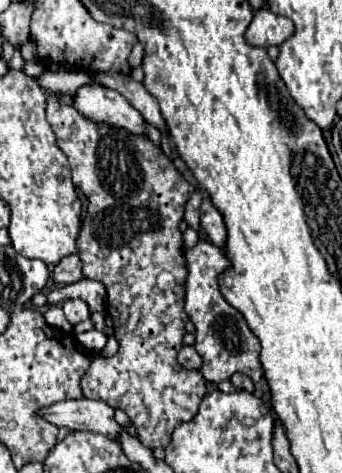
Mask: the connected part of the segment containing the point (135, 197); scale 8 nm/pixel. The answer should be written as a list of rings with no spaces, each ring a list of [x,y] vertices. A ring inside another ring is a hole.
[[[48,97],[46,117],[52,131],[56,133],[58,147],[70,161],[74,185],[88,199],[88,211],[78,237],[78,255],[84,277],[106,285],[106,313],[114,323],[114,337],[120,343],[114,357],[96,357],[92,361],[80,383],[84,397],[102,399],[110,407],[122,409],[134,423],[138,439],[144,447],[166,447],[170,443],[172,431],[198,413],[200,401],[206,395],[206,379],[202,373],[188,371],[176,361],[178,349],[182,347],[182,337],[186,335],[184,323],[188,321],[184,313],[184,239],[178,225],[184,217],[184,205],[194,187],[176,171],[172,161],[146,135],[138,137],[112,125],[94,123],[80,115],[72,105],[58,101],[58,97]],[[162,271],[170,271],[176,277],[176,285],[168,291],[162,291],[156,285],[156,277]]]

